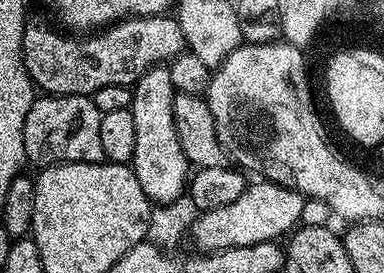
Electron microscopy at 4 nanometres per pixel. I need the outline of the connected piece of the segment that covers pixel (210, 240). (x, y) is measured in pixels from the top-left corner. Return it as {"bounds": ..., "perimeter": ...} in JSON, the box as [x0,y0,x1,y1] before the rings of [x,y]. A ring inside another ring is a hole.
{"bounds":[191,181,306,252],"perimeter":[[[255,181],[246,186],[245,192],[238,200],[231,205],[224,206],[222,209],[215,209],[198,214],[191,228],[191,239],[198,243],[202,252],[226,251],[239,245],[259,245],[260,243],[271,243],[288,236],[301,222],[302,209],[306,198],[297,191],[288,190],[275,183],[268,181]]]}

